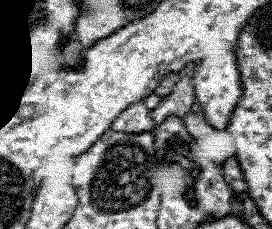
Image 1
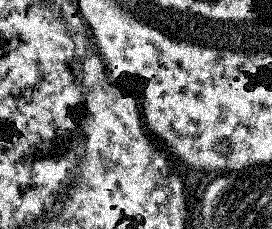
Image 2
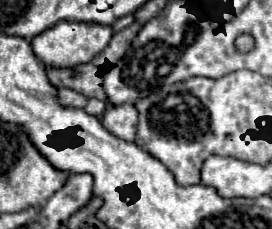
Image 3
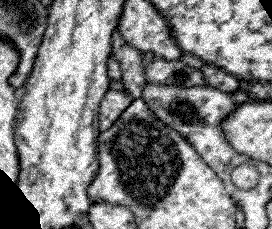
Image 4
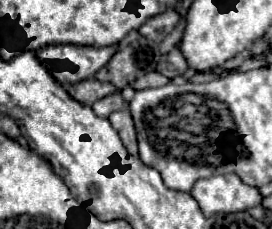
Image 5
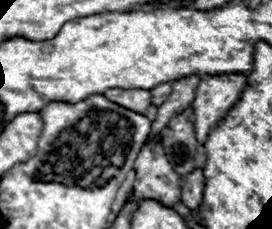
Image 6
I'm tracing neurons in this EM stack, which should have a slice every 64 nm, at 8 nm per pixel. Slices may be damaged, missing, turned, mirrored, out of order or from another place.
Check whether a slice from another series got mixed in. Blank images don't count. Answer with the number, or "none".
2

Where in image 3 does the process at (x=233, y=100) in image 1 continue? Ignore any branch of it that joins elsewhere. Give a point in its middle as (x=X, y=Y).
(x=69, y=43)

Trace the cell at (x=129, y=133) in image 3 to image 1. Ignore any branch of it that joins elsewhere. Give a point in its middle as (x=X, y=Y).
(x=134, y=119)

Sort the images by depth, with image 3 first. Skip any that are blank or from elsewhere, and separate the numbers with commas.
3, 1, 4, 6, 5

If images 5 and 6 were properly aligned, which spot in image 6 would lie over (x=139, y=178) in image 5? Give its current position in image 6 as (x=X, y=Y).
(x=84, y=79)

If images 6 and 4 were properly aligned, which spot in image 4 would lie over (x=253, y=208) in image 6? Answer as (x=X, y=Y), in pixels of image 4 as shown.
(x=258, y=29)

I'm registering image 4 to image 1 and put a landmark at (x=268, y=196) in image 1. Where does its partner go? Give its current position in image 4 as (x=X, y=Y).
(x=261, y=70)

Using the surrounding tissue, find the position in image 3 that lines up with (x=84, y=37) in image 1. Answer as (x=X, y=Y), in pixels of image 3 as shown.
(x=51, y=186)

